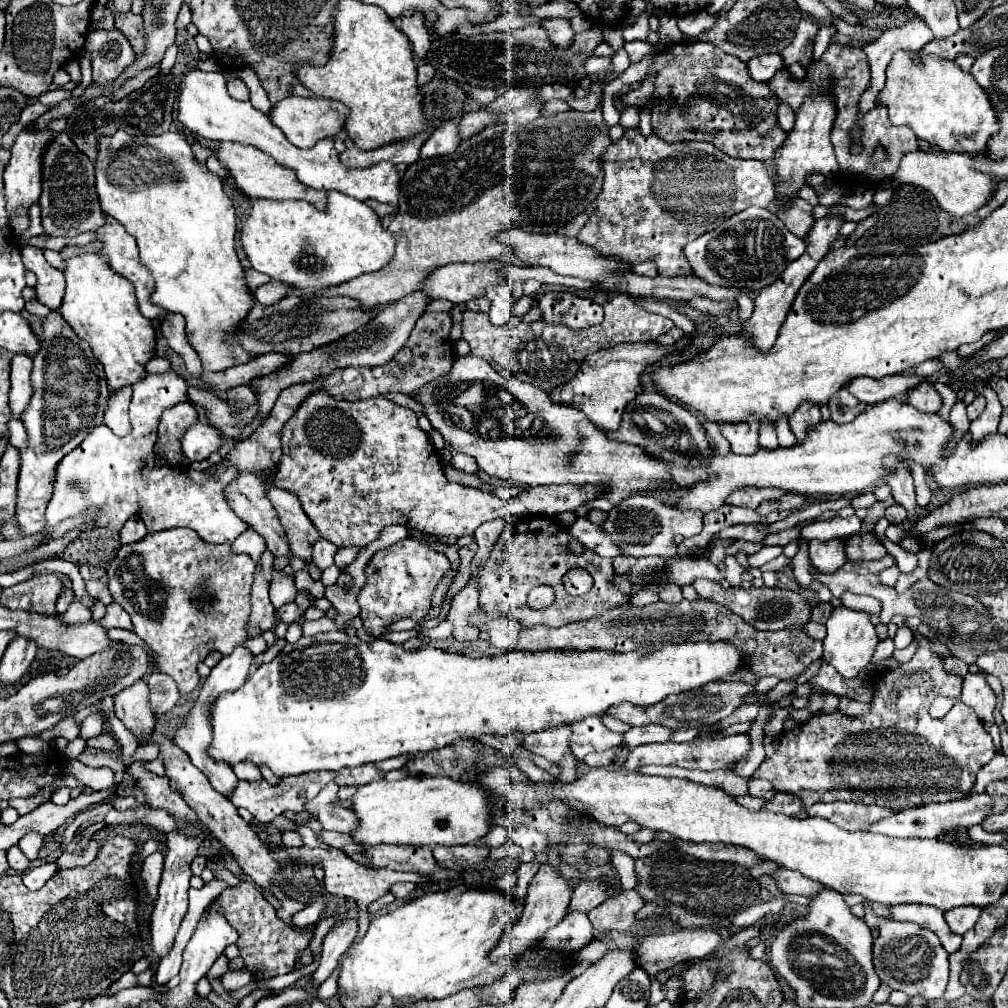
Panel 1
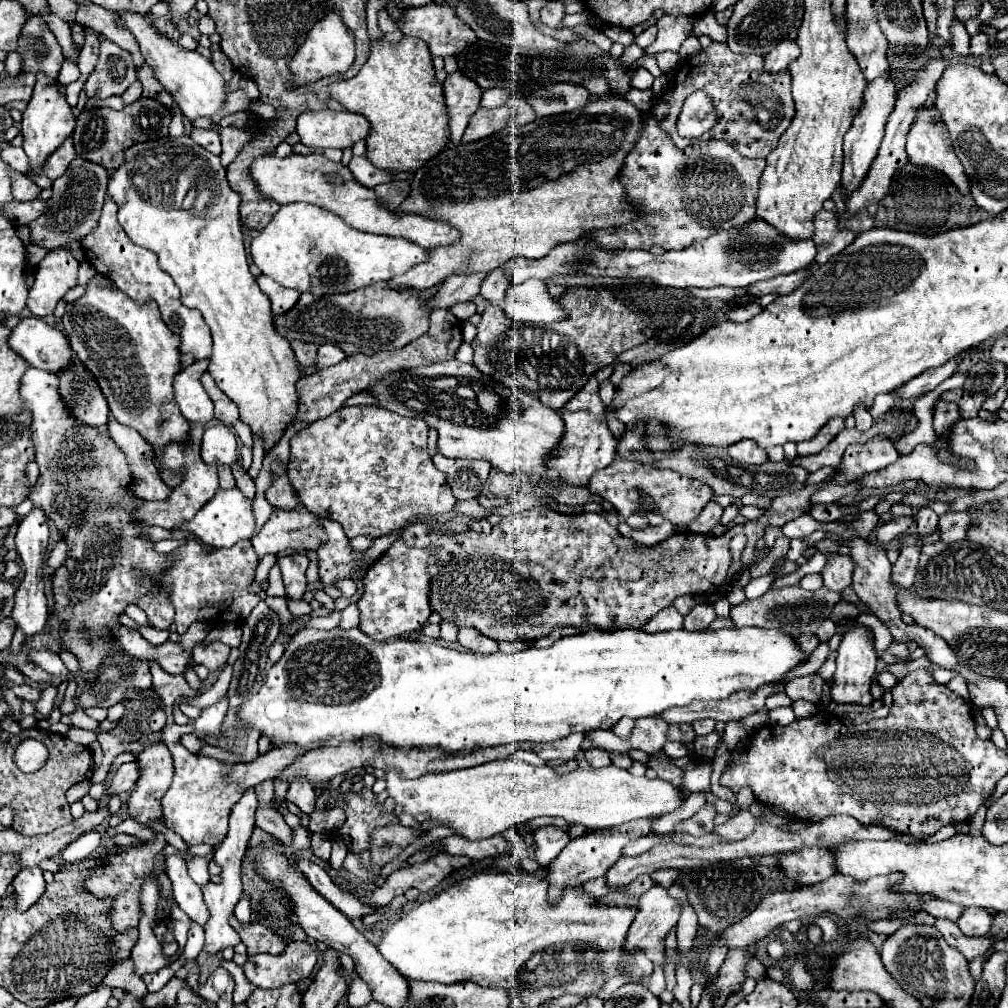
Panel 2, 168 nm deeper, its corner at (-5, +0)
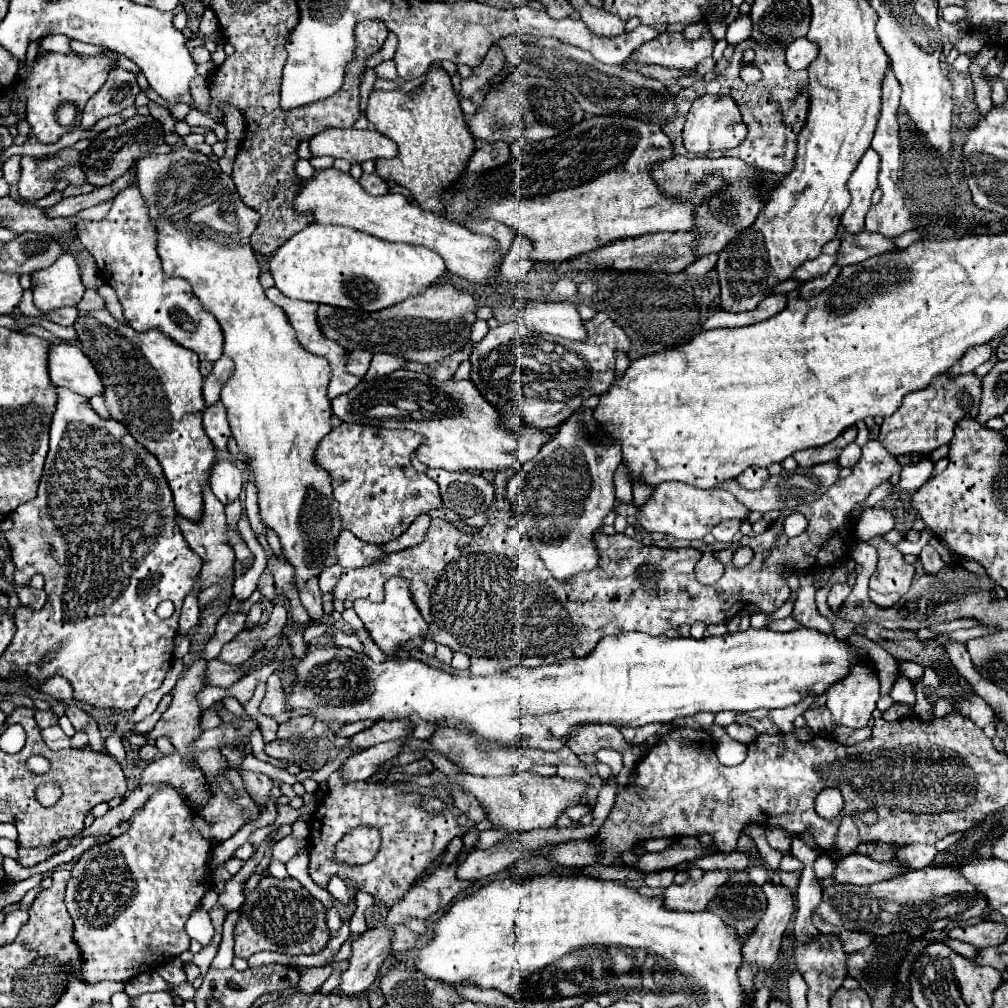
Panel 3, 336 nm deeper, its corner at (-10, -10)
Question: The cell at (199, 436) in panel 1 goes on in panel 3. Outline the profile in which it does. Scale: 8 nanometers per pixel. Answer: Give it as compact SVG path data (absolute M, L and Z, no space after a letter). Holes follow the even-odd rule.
M216 461L210 477L212 493L220 499L220 503L228 505L240 497L244 483L244 471L232 461Z

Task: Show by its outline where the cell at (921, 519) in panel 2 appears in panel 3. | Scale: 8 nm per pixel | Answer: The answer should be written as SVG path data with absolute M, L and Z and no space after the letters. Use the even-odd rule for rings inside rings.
M922 551L922 555L920 555L920 563L922 563L922 567L924 567L924 571L930 575L936 575L940 569L944 569L944 561L940 559L940 555L936 553L936 551Z

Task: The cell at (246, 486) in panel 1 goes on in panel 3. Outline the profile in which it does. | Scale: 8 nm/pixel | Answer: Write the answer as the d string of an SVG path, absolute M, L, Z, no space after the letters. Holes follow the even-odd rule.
M310 579L306 587L300 591L300 601L306 607L310 619L320 619L324 615L322 609L322 591L318 587L318 579Z

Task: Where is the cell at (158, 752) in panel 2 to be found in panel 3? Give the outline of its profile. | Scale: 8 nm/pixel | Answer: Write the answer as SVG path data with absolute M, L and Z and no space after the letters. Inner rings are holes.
M162 783L150 801L134 813L126 833L100 841L80 855L70 871L72 877L66 885L64 903L74 921L72 939L80 949L82 981L86 985L100 981L126 983L144 971L152 971L166 959L188 951L190 937L184 931L184 923L212 889L210 849L210 843L192 827L192 809L168 783Z

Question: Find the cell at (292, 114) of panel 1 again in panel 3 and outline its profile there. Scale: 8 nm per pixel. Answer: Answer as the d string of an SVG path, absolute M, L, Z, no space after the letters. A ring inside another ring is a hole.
M326 129L310 139L312 155L330 155L350 163L364 163L368 159L392 159L398 147L388 137L374 129Z

